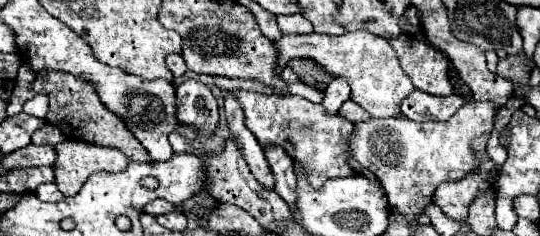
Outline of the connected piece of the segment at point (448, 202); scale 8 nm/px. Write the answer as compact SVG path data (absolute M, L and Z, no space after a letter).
M483 136L481 140L473 142L473 148L477 152L481 152L481 166L477 168L477 172L465 180L459 182L447 182L441 184L435 190L435 198L433 202L451 218L455 220L465 220L467 218L467 208L471 204L471 200L479 194L479 190L485 192L495 192L495 178L489 178L489 172L495 170L495 164L491 162L491 158L485 154L485 144L487 144L487 136Z

